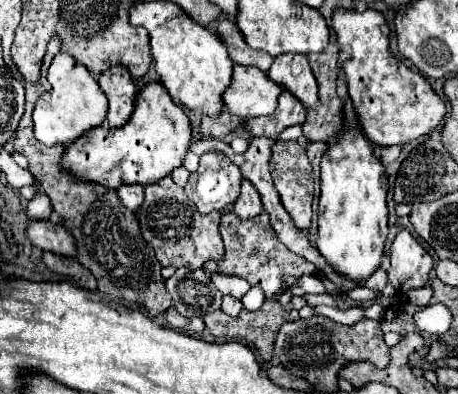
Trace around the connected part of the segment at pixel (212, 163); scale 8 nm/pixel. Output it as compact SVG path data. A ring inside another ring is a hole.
M209 151L200 156L198 173L188 179L184 191L200 213L210 213L224 211L224 207L232 205L240 195L240 183L240 169L226 155ZM204 177L206 185L200 185Z

